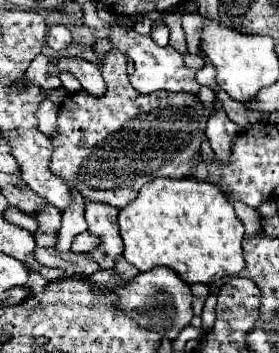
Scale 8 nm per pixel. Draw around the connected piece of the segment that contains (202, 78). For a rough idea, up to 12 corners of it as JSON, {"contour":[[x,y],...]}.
{"contour":[[205,59],[201,71],[197,71],[197,83],[209,87],[213,93],[219,91],[215,81],[215,67]]}

